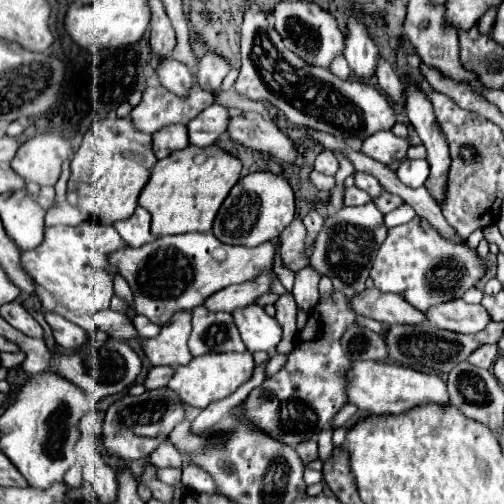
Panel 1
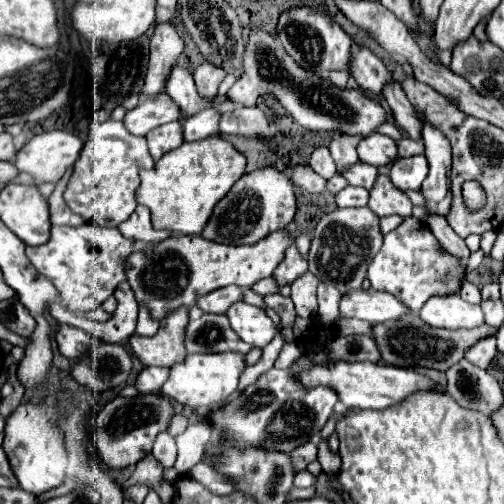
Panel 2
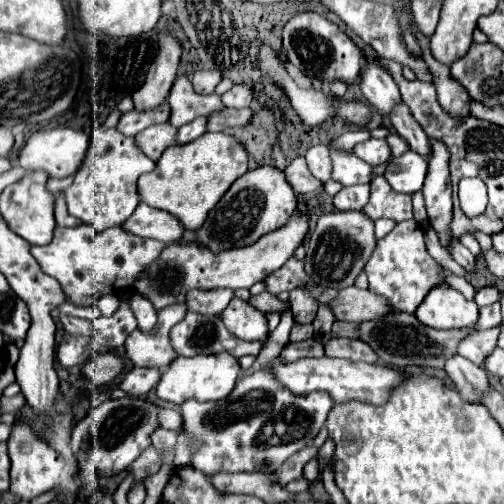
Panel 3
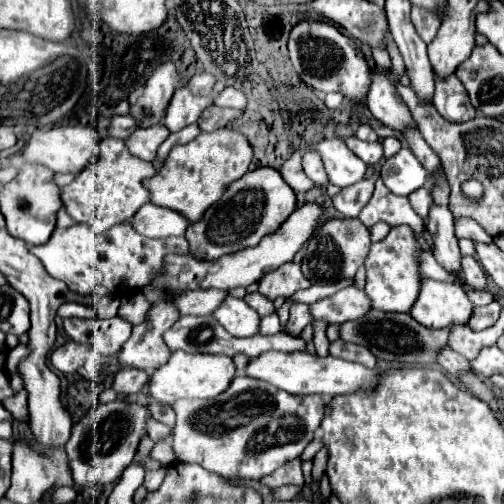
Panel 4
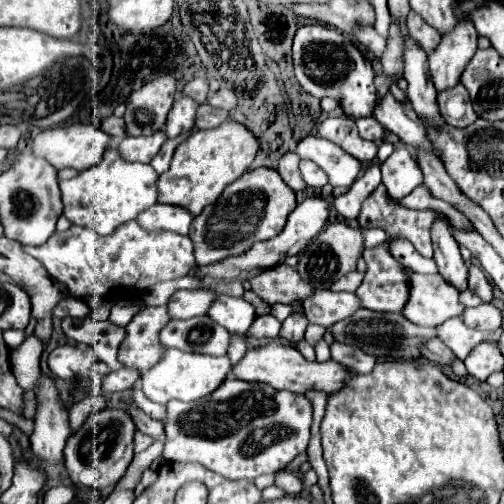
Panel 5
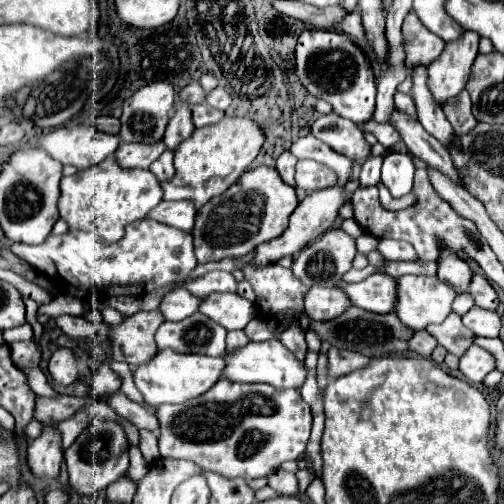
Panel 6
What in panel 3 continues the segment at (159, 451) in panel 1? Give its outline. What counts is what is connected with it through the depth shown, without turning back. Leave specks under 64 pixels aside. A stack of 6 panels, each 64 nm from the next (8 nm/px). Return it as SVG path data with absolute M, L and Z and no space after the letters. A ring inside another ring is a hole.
M158 426L156 432L152 434L152 444L154 444L158 450L170 448L170 446L174 446L176 442L178 442L178 434L172 432L172 430L166 430L166 428L162 428L162 426Z

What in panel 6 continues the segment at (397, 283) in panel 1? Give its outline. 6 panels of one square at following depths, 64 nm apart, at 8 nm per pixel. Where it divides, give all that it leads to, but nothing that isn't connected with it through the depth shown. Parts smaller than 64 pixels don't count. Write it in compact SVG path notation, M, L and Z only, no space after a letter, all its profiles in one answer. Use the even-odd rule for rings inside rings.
M378 250L366 254L369 264L376 266L376 272L358 284L340 284L340 290L352 300L354 306L376 314L388 314L396 302L396 278L386 276L382 268L385 258Z

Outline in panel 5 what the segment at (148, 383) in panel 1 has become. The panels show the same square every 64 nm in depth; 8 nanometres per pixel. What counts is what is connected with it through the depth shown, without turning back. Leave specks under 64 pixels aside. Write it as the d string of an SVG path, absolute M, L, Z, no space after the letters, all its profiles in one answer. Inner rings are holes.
M122 368L118 372L110 372L108 376L104 376L102 380L102 394L110 394L110 392L122 392L122 390L130 390L138 384L140 380L140 372L138 370L128 370Z

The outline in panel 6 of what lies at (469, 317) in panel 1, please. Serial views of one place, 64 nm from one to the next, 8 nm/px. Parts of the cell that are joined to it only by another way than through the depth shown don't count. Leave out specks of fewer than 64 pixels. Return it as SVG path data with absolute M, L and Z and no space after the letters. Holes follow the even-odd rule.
M400 276L396 278L396 308L394 312L402 320L404 326L420 330L426 328L430 322L442 322L452 312L452 300L456 298L456 292L432 276Z

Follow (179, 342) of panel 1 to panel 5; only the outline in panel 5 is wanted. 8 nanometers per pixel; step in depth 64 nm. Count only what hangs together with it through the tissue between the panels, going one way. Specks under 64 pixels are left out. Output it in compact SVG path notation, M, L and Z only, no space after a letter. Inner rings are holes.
M146 306L126 326L126 338L118 348L118 360L132 370L150 370L164 354L158 332L168 322L166 306Z

